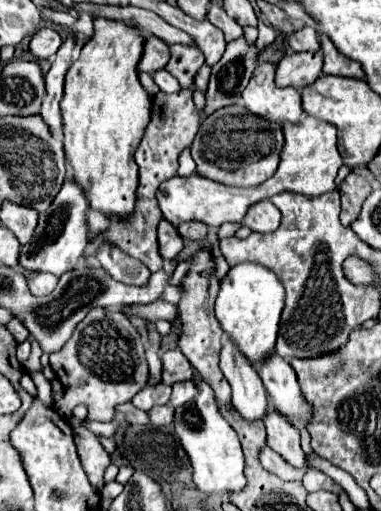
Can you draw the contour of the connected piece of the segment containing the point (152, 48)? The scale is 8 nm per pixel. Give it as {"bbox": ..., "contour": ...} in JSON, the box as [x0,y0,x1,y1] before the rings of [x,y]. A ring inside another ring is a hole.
{"bbox":[138,34,170,74],"contour":[[[148,34],[146,44],[144,44],[144,52],[142,52],[142,58],[140,58],[140,64],[138,64],[138,70],[154,74],[156,70],[162,70],[168,64],[168,60],[170,60],[168,44],[162,44],[162,40]]]}

